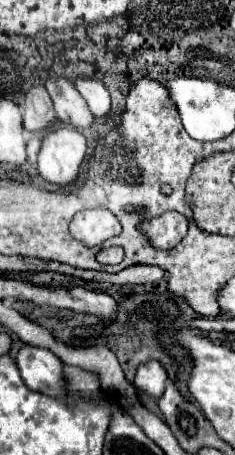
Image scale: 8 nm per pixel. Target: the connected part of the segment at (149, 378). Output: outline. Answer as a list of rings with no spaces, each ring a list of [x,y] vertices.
[[[150,360],[150,362],[142,362],[142,364],[136,368],[134,386],[136,386],[138,390],[144,390],[144,392],[146,392],[148,396],[152,396],[154,400],[158,400],[160,394],[164,392],[164,388],[166,388],[166,378],[168,378],[166,370],[164,370],[158,362]]]

